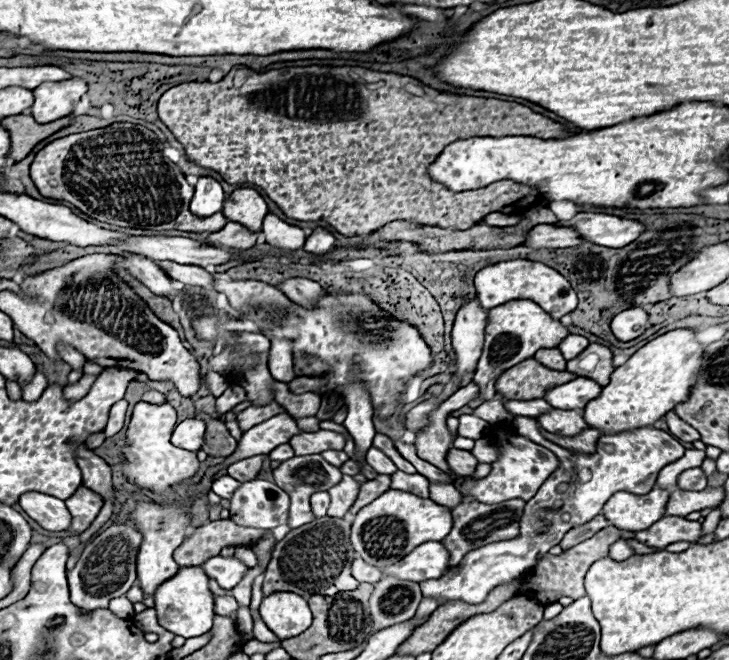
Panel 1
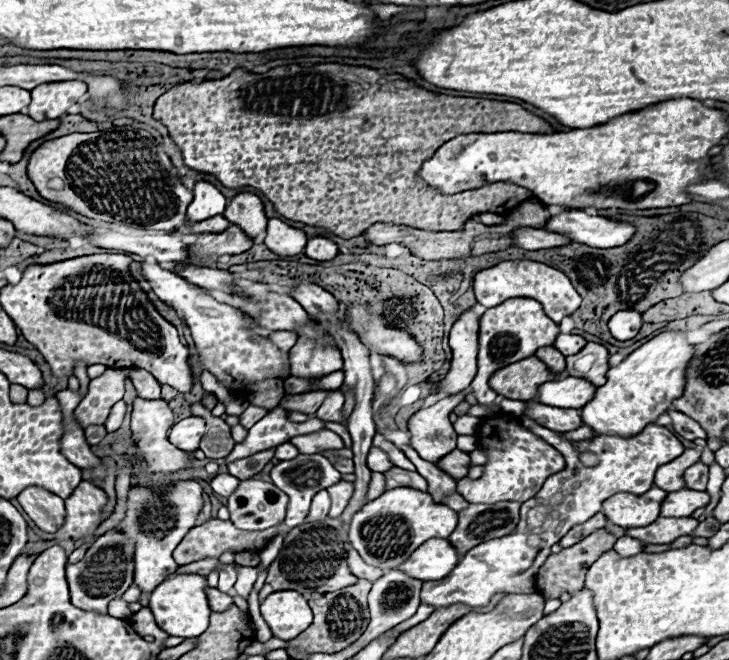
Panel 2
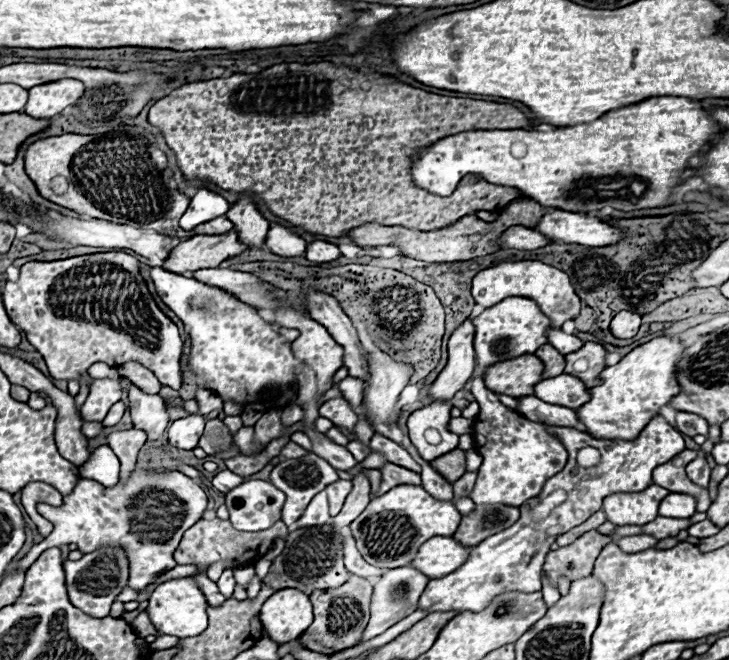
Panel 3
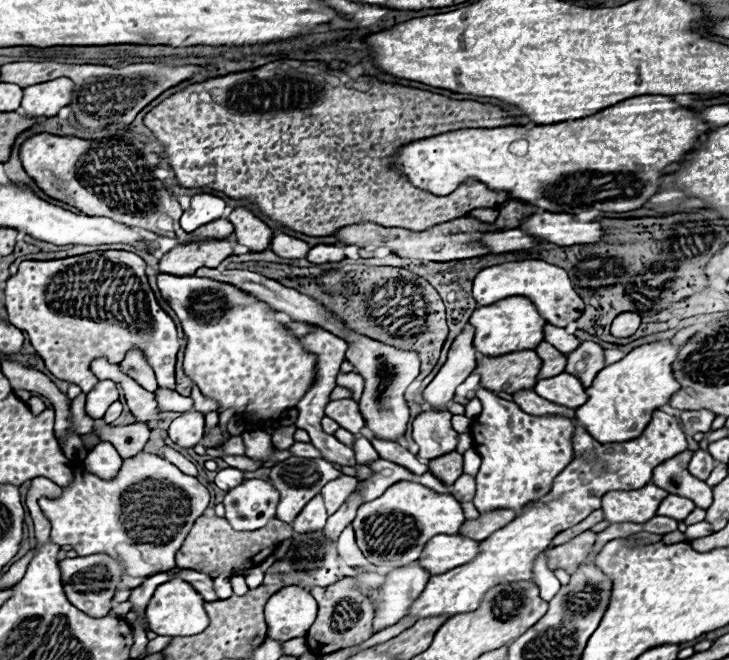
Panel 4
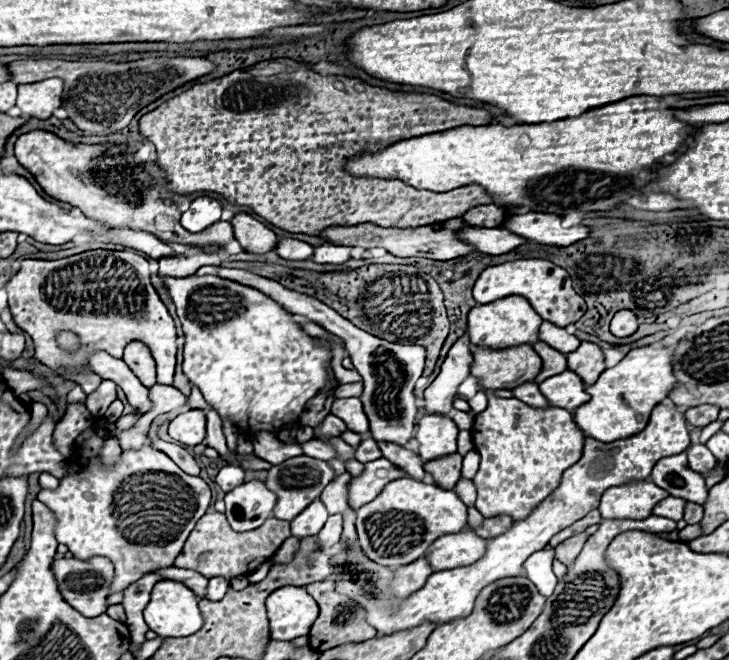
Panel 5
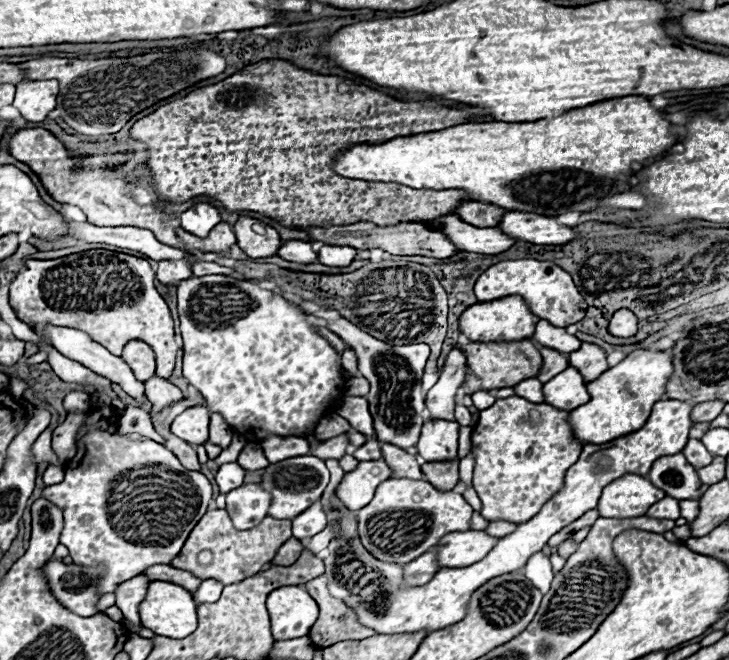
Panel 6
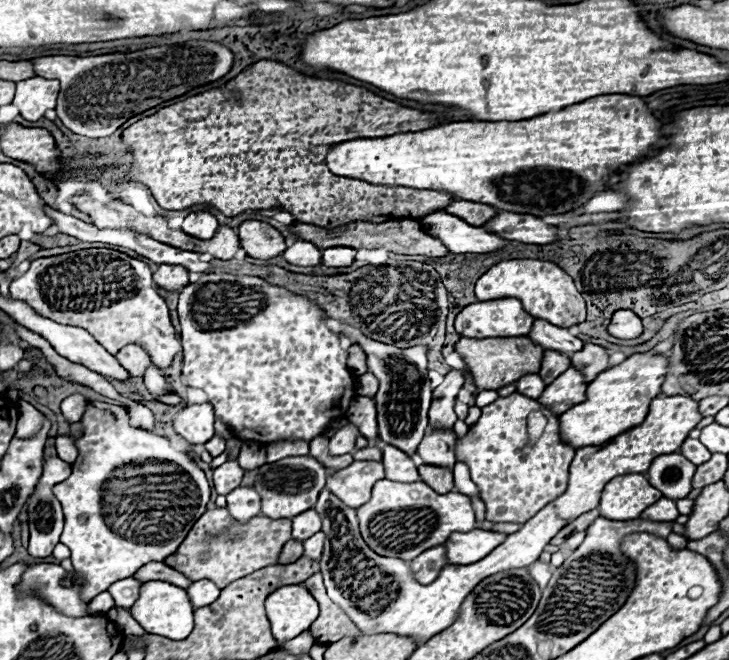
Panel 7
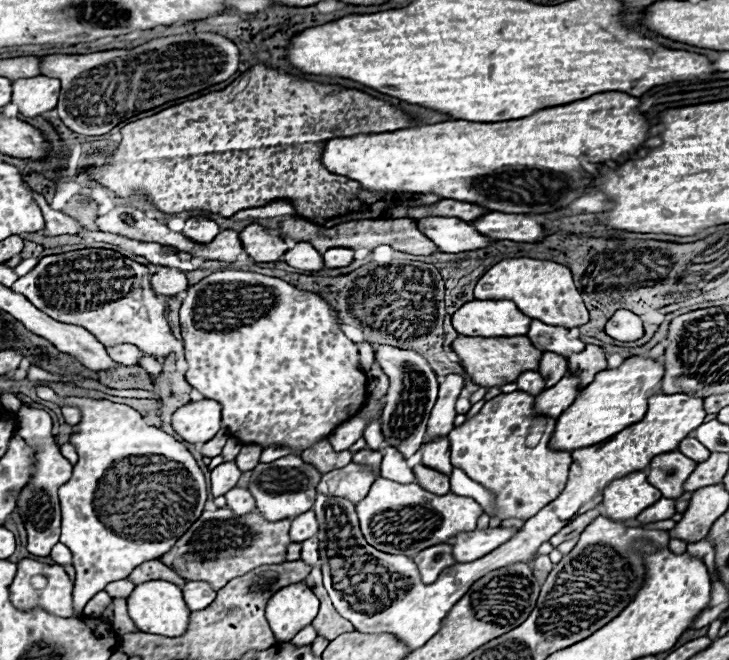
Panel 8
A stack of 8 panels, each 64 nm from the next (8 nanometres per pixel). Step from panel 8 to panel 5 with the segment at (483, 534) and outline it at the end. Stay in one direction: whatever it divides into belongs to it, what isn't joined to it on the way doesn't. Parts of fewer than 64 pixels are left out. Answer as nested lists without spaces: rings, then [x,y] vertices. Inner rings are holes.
[[[472,530],[456,532],[456,534],[444,534],[428,548],[426,556],[428,562],[432,562],[434,572],[468,566],[476,560],[480,560],[486,552],[488,538],[478,536]]]

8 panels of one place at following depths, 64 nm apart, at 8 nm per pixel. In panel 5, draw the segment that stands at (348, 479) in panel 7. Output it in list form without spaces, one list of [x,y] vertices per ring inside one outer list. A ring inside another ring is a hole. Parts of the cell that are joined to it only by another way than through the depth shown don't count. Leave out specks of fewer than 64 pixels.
[[[386,458],[366,462],[364,472],[360,476],[352,476],[352,480],[348,482],[348,504],[358,510],[362,504],[374,500],[380,494],[380,488],[388,484],[388,480],[396,480],[400,476],[406,474],[390,464]]]

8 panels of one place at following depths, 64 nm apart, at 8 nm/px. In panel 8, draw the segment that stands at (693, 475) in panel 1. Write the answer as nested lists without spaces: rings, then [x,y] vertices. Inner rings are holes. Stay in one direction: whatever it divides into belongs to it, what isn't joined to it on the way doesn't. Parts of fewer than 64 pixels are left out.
[[[686,438],[686,440],[680,444],[678,450],[680,450],[684,456],[688,456],[690,460],[694,460],[694,462],[706,460],[706,458],[710,456],[710,452],[708,452],[696,438]]]

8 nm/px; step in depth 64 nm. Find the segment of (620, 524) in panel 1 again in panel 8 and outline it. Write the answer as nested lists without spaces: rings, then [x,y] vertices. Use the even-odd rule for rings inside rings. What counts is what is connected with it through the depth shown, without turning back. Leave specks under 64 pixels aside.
[[[632,472],[624,478],[614,480],[604,490],[604,516],[624,522],[636,518],[644,508],[658,502],[662,494],[648,484],[644,472]]]

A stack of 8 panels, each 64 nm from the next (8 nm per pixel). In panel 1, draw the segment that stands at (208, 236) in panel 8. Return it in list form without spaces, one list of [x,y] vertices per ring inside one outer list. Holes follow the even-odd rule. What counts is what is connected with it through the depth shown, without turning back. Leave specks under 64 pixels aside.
[[[202,176],[194,186],[194,198],[190,204],[190,212],[198,218],[212,216],[216,212],[222,212],[224,200],[226,196],[224,196],[222,186],[214,178]]]

